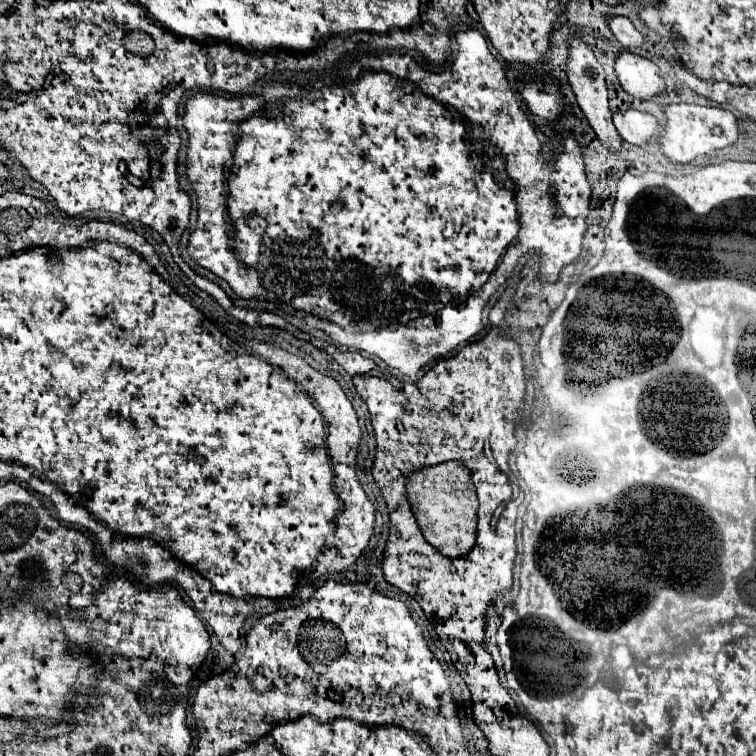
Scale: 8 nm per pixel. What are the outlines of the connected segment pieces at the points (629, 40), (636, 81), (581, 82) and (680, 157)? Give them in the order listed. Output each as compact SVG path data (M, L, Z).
M614 16L614 18L608 20L608 24L610 24L610 30L614 32L614 36L626 48L640 48L646 42L644 34L638 28L634 28L634 24L628 18L624 18L624 16Z
M622 52L616 60L616 74L622 88L640 100L652 100L664 92L666 84L658 72L660 68L652 60L632 52Z
M572 36L568 40L570 46L570 60L568 60L568 82L578 98L578 106L582 108L584 116L588 118L590 126L594 128L594 132L598 134L598 138L602 140L602 144L606 144L608 148L618 150L620 148L620 136L612 124L612 112L608 108L608 92L606 92L606 84L604 84L604 70L600 66L600 62L594 58L592 50L588 48L588 44L580 38L580 36Z
M668 104L664 106L664 114L668 118L664 136L660 138L660 150L674 162L692 162L698 156L704 156L708 152L726 148L728 144L734 144L740 136L738 120L730 110L724 108L708 108L708 106L696 106L696 104Z

